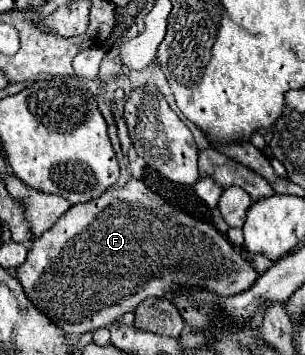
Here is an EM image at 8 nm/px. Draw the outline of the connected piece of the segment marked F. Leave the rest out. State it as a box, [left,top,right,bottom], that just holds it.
[16,178,258,336]

